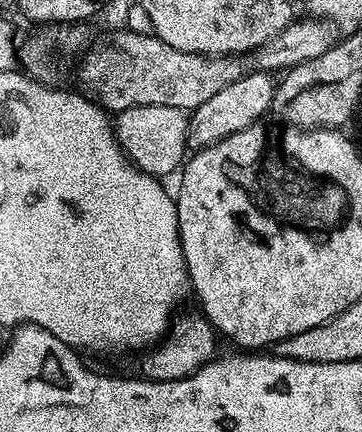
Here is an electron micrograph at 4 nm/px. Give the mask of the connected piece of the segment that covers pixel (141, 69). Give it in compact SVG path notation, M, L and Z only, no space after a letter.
M305 18L290 23L264 45L241 55L184 53L180 49L172 49L172 45L160 41L155 34L127 29L110 31L99 43L89 46L90 52L88 49L81 56L76 67L77 86L110 113L140 105L172 105L172 109L191 113L204 105L208 97L220 93L220 89L232 85L232 81L240 81L240 77L251 75L253 71L285 73L304 61L328 53L336 42L335 28L325 19Z

